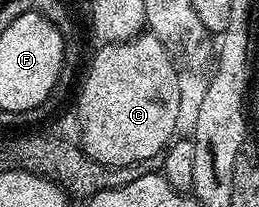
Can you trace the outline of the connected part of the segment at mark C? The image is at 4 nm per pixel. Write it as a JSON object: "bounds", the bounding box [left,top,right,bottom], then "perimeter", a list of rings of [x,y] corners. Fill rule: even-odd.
{"bounds":[78,33,182,167],"perimeter":[[[143,33],[123,43],[104,43],[97,48],[99,51],[90,59],[90,68],[86,71],[86,80],[82,83],[82,92],[78,95],[78,131],[82,134],[80,146],[92,161],[106,167],[124,167],[133,163],[144,163],[149,158],[159,157],[170,146],[175,138],[174,130],[178,127],[178,114],[182,111],[182,87],[178,84],[178,71],[170,60],[171,52],[152,34]]]}

